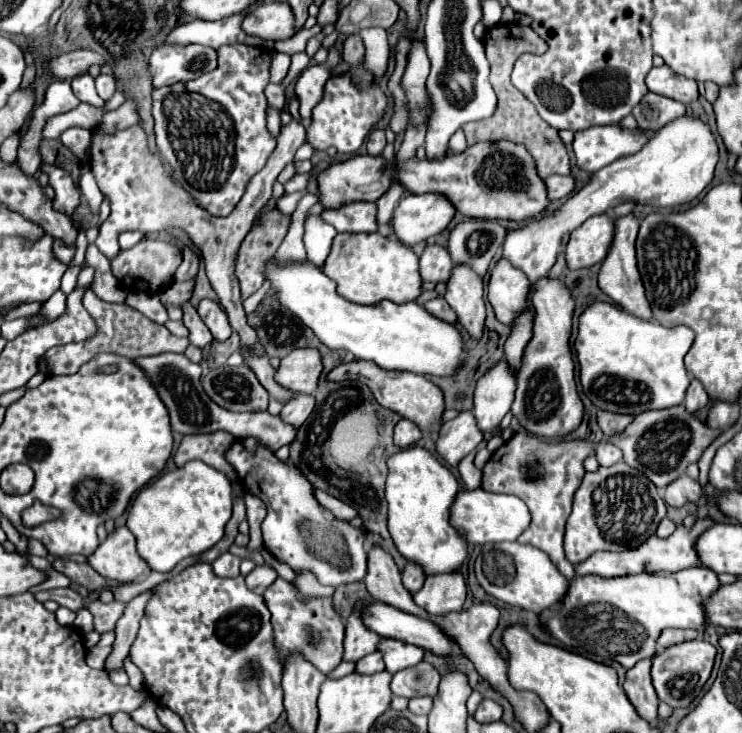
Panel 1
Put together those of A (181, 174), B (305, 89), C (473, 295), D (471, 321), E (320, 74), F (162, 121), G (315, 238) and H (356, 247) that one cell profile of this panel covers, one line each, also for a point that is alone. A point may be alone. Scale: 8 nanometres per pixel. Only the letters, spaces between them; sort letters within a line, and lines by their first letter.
A F
B E
C D
G
H

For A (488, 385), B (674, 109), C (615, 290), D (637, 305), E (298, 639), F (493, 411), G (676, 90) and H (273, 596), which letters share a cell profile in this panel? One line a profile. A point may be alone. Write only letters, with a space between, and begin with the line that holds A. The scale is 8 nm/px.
A F
B
C D
E H
G

